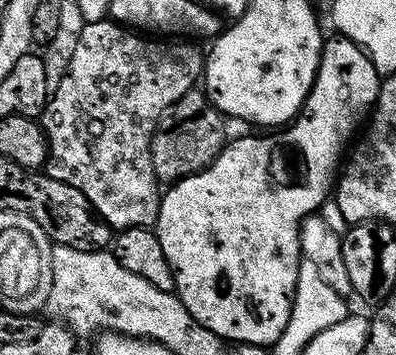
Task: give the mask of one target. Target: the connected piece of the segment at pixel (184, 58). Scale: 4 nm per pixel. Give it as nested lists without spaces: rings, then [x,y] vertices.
[[[110,19],[86,22],[64,78],[47,98],[47,106],[41,114],[47,136],[45,172],[53,179],[61,179],[61,183],[69,183],[69,187],[77,187],[112,230],[155,224],[161,182],[153,171],[151,136],[155,134],[163,112],[177,103],[181,95],[196,88],[202,78],[205,53],[195,45],[198,44],[187,39],[152,39]]]

